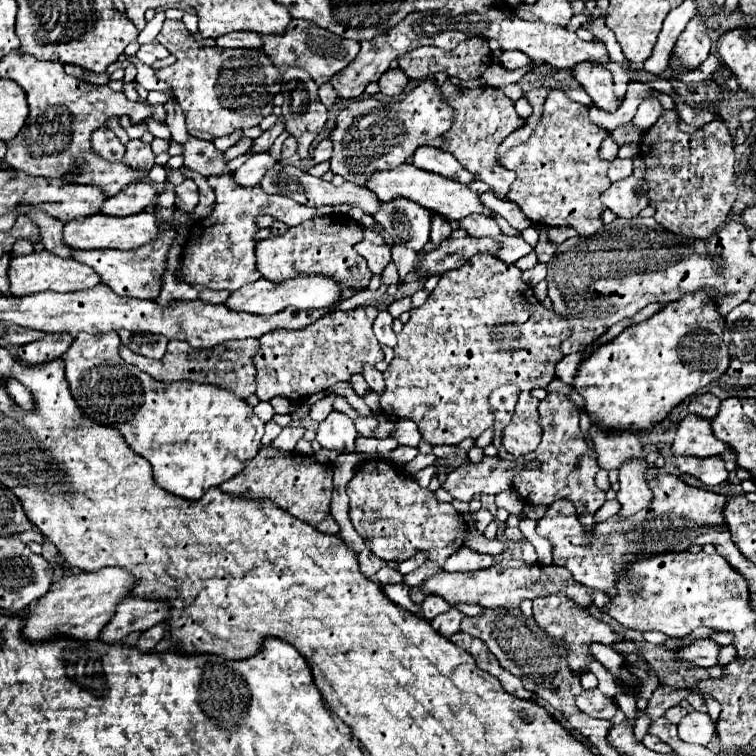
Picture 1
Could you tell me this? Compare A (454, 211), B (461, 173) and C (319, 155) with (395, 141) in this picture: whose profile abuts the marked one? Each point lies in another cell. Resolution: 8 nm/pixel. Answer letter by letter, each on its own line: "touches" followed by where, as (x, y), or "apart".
A: touches (382, 170)
B: touches (417, 148)
C: touches (332, 147)

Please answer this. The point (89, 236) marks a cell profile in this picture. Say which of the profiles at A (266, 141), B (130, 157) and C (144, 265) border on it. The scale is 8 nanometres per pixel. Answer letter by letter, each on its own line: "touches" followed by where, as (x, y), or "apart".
A: apart
B: apart
C: touches (124, 249)

